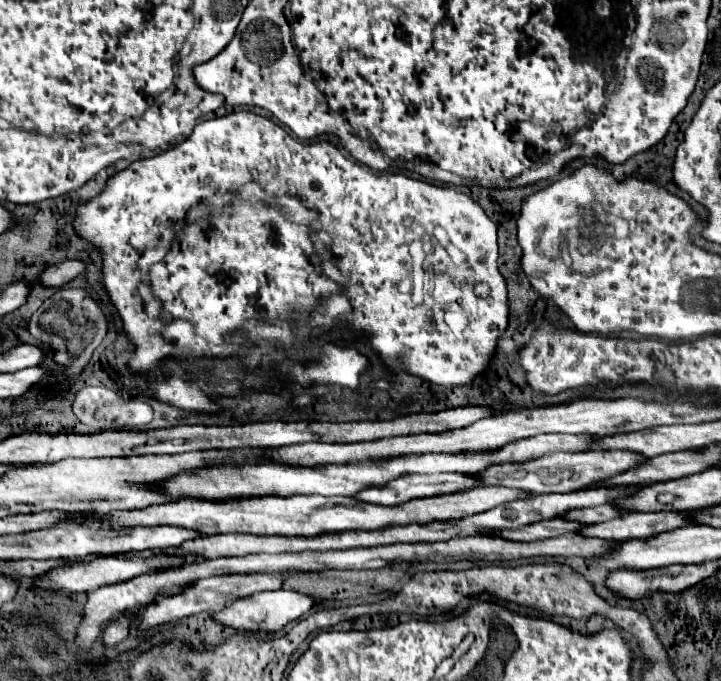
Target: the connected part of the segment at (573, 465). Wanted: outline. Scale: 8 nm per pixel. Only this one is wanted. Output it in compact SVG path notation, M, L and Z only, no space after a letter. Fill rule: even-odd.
M590 450L590 452L550 452L534 460L526 462L502 462L488 466L472 476L476 476L484 486L506 486L506 488L524 488L534 494L552 494L552 492L572 492L586 486L592 486L600 480L606 480L610 476L616 476L620 472L626 472L628 468L634 468L636 464L642 464L644 456L636 452L624 452L624 450Z

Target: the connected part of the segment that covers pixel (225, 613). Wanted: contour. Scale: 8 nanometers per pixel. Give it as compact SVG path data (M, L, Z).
M294 590L260 592L260 594L240 598L232 602L230 606L224 606L222 610L212 614L212 620L240 632L280 632L288 622L294 622L300 616L304 616L316 602L318 602L316 598L302 592L294 592Z

